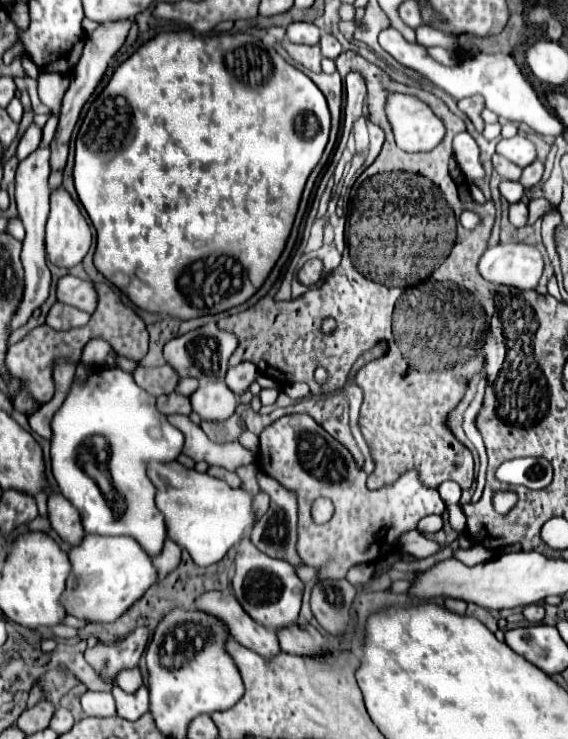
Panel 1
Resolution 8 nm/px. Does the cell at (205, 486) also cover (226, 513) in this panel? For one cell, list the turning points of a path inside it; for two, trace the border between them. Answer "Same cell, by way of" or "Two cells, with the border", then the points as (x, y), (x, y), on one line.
Same cell, by way of (218, 502)

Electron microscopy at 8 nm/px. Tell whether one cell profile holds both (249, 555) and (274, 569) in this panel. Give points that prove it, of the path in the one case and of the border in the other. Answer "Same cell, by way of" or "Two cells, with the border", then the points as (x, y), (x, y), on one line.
Same cell, by way of (263, 563)

